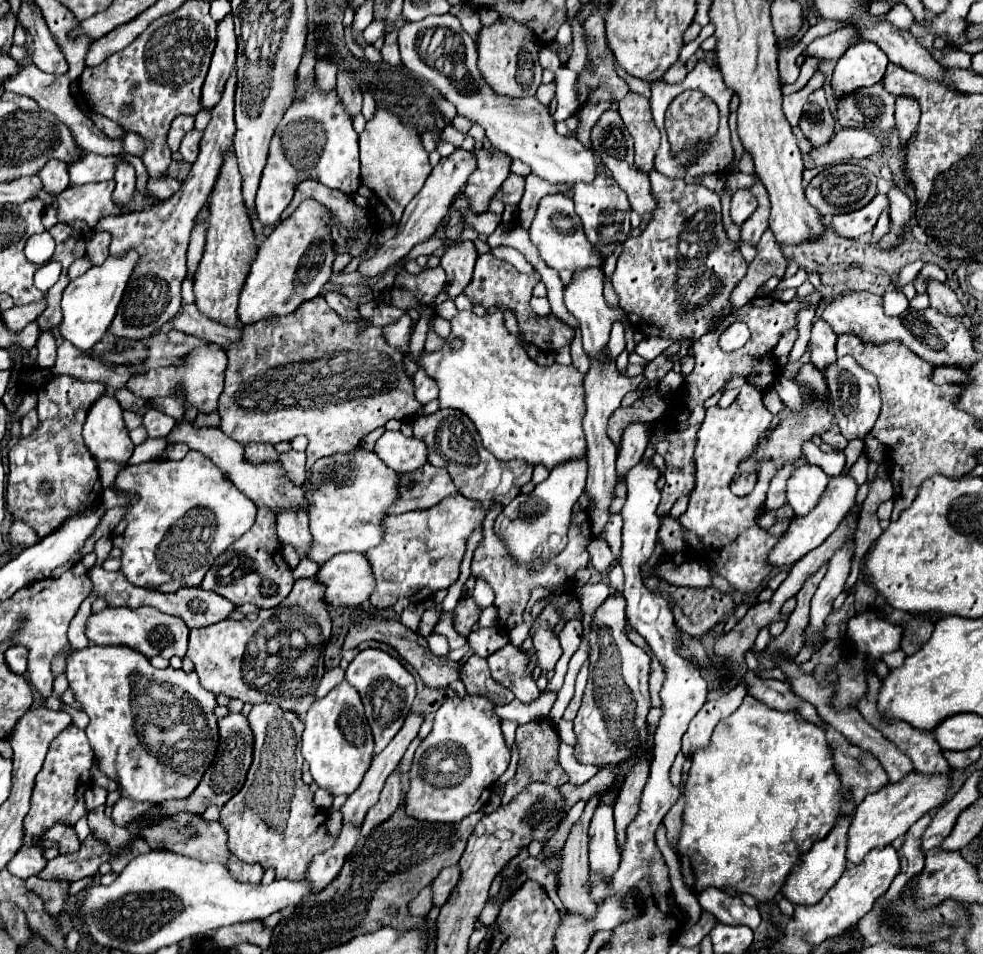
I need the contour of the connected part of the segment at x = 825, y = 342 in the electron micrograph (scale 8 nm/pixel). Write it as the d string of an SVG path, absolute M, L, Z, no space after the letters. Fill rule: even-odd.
M817 319L813 323L813 333L811 333L811 341L809 341L809 345L811 345L811 363L819 371L825 371L825 367L829 367L829 363L837 361L835 339L837 339L837 335L833 333L833 329L823 319Z

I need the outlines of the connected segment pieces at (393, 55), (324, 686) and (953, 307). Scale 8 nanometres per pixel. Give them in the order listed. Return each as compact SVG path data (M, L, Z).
M397 29L387 35L387 39L385 39L385 53L387 53L387 63L389 65L399 65L401 63L399 47L397 47Z
M341 667L327 671L327 673L323 675L321 683L319 683L319 685L317 685L317 689L315 689L315 697L319 699L319 697L323 697L327 691L331 691L333 687L337 687L337 685L343 681L343 677L345 677L345 671L343 671Z
M929 279L927 281L927 295L929 295L929 305L945 315L965 315L963 305L959 303L957 295L945 287L943 283Z

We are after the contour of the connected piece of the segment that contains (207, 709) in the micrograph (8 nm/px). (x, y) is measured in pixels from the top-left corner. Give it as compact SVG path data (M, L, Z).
M91 645L69 657L67 680L91 719L85 731L91 749L99 759L99 769L119 783L121 797L163 803L193 793L203 773L209 769L219 743L217 717L213 715L213 707L217 705L215 695L201 687L195 673L187 675L185 671L171 667L163 671L155 669L145 655L127 645Z

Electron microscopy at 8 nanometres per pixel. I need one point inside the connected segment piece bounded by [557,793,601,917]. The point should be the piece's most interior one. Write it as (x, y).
(572, 886)

